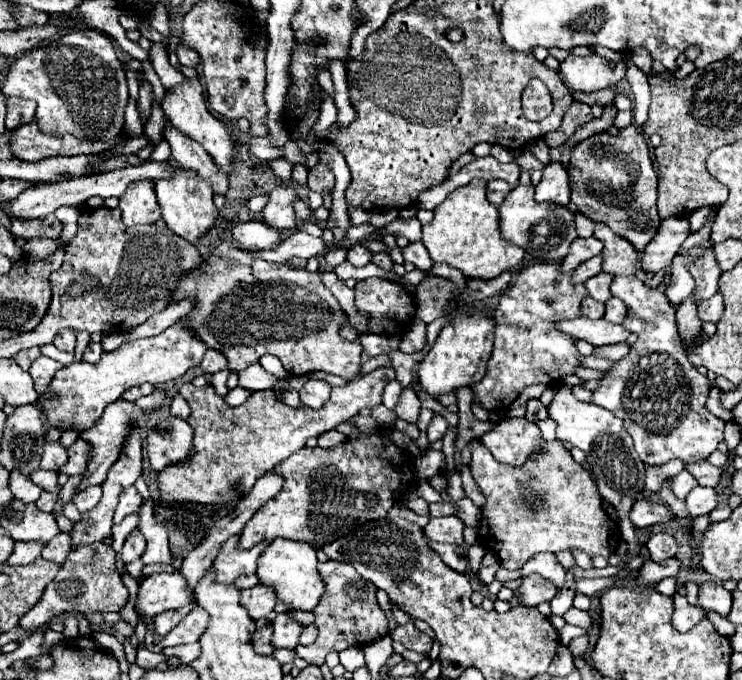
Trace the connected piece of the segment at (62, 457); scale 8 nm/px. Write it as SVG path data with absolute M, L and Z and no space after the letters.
M46 443L44 453L42 453L42 469L52 469L58 471L64 463L68 461L68 451L60 443Z

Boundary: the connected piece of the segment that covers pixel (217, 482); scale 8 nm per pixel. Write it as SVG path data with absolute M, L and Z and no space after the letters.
M376 369L360 379L352 379L350 383L346 383L344 387L336 389L332 387L332 397L328 399L328 403L324 403L324 407L320 411L312 411L310 407L290 407L284 401L280 401L276 397L274 391L256 391L252 393L252 397L238 407L232 407L226 403L226 399L222 395L218 395L214 391L212 385L206 387L194 387L192 383L186 383L180 387L180 395L188 401L192 415L188 417L188 425L194 429L194 439L192 439L192 449L190 455L184 461L172 463L168 467L164 467L158 473L158 491L160 491L160 507L168 507L176 501L192 501L192 503L204 503L204 505L230 505L236 507L242 501L242 495L248 495L250 489L254 487L256 479L262 477L264 473L268 473L270 469L274 469L280 461L288 459L292 453L296 453L298 449L302 449L306 445L306 441L310 437L318 437L324 431L334 429L336 425L348 421L350 417L358 415L358 411L362 407L376 407L382 403L382 395L384 395L384 387L388 385L388 381L394 379L394 373L386 373L384 369Z

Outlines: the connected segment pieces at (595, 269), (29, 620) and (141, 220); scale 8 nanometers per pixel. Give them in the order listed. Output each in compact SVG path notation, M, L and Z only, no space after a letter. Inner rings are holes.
M596 255L596 257L592 257L592 259L588 259L588 261L584 261L574 273L572 273L572 283L574 285L580 285L580 283L584 283L586 279L590 279L592 275L596 275L596 273L600 273L602 271L602 255Z
M92 543L74 549L68 557L62 569L58 571L56 579L46 587L42 599L20 619L20 625L26 629L34 629L46 621L50 621L54 615L66 613L66 611L80 611L84 615L92 613L104 613L104 611L120 611L128 601L128 589L122 583L122 577L116 571L114 565L116 551L104 543Z
M136 181L132 183L124 195L120 195L120 211L122 221L128 227L138 227L146 223L154 223L160 219L160 207L154 193L152 181Z

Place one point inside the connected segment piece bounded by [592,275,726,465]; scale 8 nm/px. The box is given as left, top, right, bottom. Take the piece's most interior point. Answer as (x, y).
(662, 398)

